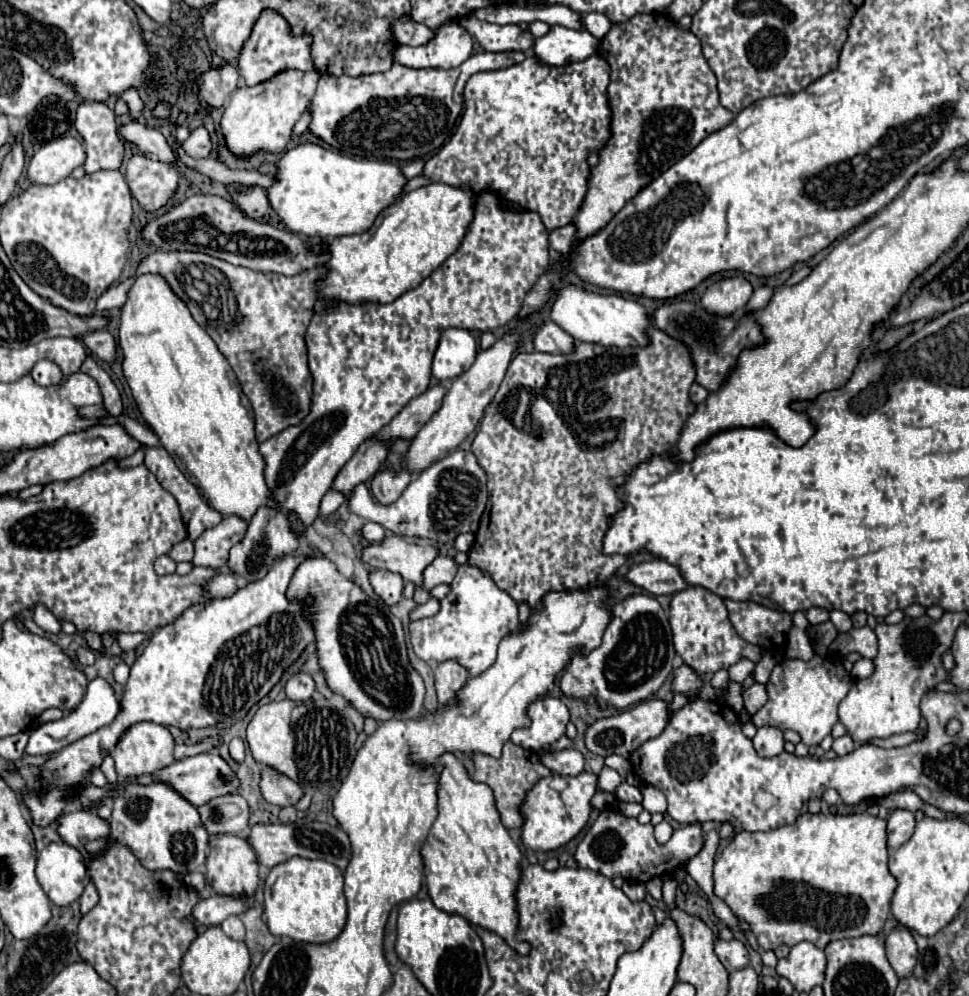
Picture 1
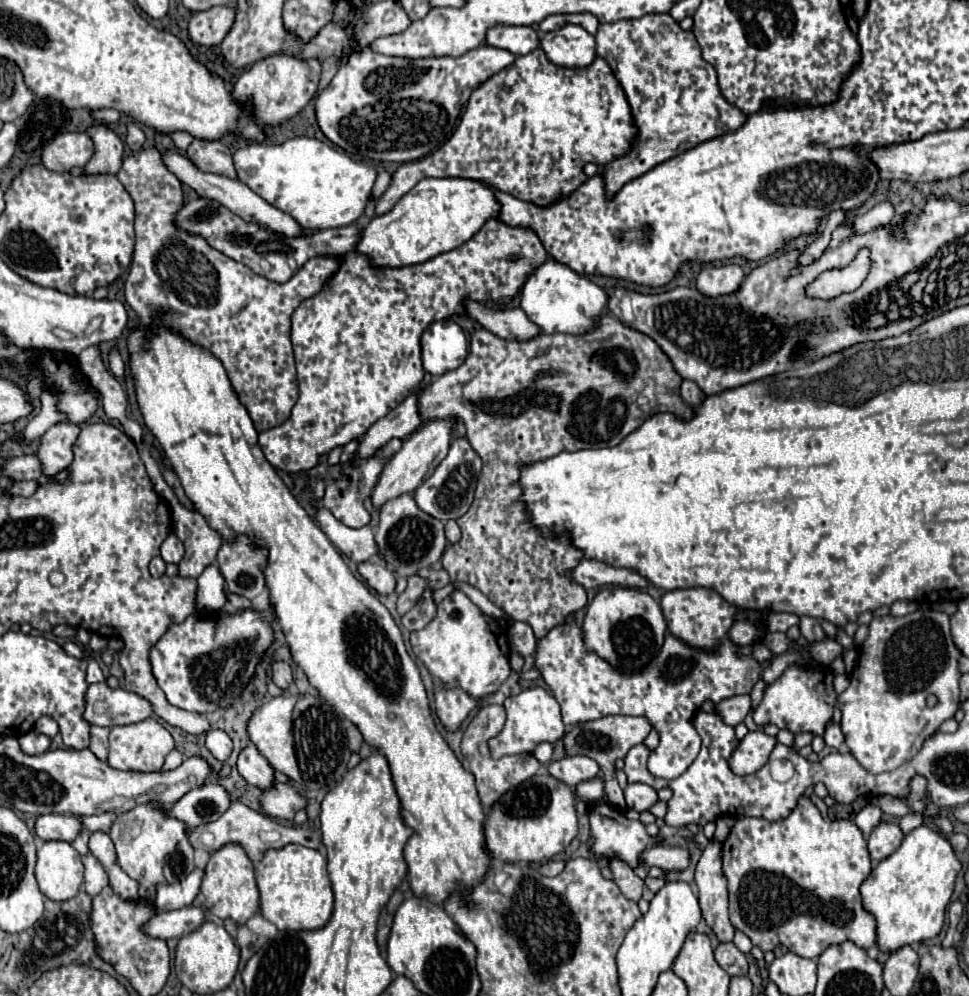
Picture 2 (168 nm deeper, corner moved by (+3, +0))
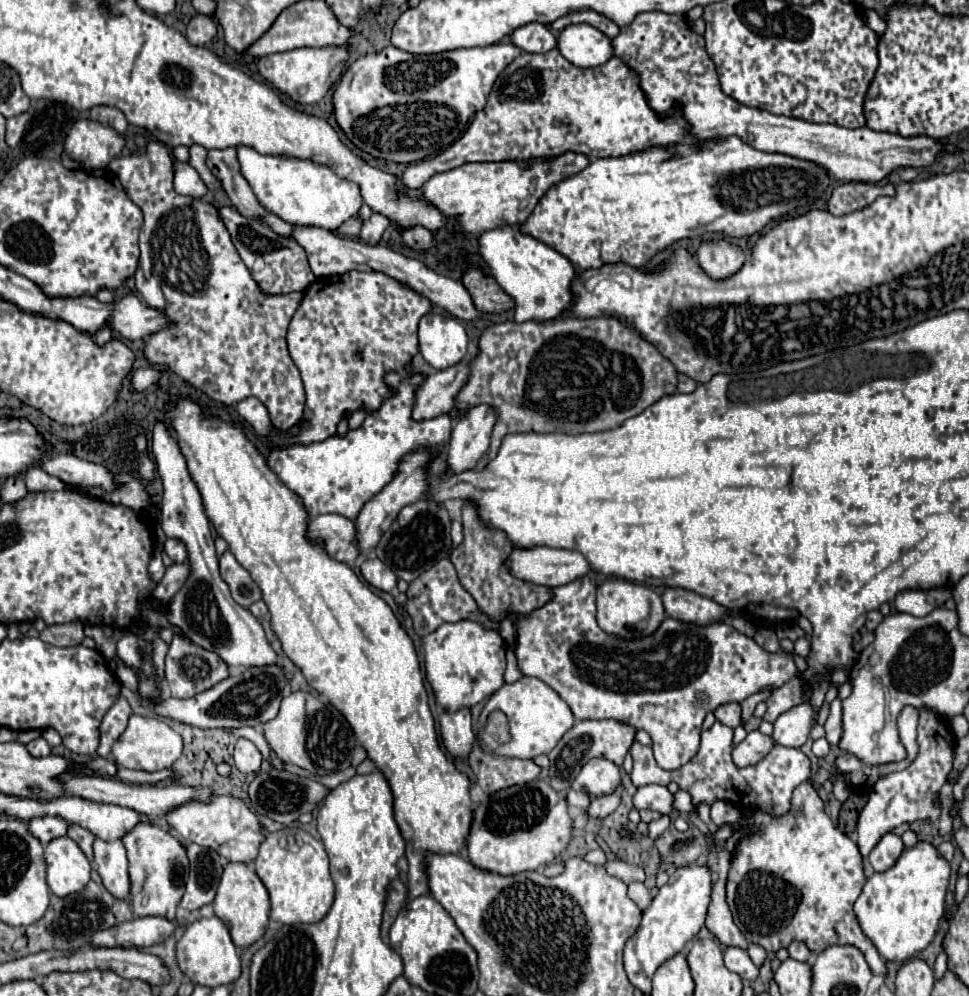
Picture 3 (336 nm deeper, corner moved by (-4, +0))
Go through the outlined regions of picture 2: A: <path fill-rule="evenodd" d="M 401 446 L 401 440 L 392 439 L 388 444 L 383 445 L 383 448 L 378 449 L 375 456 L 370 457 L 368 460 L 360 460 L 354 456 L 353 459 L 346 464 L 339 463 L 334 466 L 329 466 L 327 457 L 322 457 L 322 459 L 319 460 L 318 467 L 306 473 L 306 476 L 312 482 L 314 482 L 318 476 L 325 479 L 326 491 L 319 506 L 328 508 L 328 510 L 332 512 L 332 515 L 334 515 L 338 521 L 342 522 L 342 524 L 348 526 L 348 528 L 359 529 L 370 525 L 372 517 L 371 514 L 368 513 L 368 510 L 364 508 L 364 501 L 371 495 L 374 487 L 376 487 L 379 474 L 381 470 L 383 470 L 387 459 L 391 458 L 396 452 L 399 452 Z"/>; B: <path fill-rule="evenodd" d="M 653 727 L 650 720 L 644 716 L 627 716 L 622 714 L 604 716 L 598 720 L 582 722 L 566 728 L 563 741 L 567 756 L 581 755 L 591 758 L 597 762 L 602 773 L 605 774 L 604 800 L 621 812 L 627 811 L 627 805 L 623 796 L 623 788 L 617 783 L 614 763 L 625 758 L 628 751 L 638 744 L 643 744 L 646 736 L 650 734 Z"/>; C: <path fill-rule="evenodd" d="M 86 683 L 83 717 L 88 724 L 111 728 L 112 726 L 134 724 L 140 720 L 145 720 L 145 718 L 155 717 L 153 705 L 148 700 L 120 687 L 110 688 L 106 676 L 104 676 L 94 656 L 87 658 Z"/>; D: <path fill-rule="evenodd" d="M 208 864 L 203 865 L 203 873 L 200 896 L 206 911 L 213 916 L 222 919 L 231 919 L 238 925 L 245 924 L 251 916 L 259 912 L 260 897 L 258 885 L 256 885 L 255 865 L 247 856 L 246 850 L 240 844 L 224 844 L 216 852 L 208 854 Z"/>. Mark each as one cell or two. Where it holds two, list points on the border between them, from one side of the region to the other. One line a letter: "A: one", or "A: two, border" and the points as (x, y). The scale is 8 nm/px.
A: one
B: one
C: one
D: one

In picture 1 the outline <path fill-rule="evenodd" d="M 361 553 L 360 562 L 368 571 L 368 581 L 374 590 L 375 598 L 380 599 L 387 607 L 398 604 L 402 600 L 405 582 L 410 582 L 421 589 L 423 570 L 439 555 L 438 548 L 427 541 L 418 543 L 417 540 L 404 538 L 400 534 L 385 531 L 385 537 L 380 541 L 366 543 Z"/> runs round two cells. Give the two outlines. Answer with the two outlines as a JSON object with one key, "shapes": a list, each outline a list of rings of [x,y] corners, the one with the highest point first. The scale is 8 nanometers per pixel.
{"shapes":[[[[385,531],[385,537],[380,541],[366,543],[361,553],[360,562],[364,564],[369,570],[383,569],[400,574],[405,582],[410,582],[418,589],[421,589],[423,582],[423,570],[428,564],[431,564],[439,555],[438,548],[431,546],[427,541],[418,543],[417,540],[411,538],[404,538],[400,534]]],[[[372,569],[368,571],[368,581],[374,590],[375,598],[380,599],[387,607],[402,600],[405,581],[400,574],[389,570]]]]}

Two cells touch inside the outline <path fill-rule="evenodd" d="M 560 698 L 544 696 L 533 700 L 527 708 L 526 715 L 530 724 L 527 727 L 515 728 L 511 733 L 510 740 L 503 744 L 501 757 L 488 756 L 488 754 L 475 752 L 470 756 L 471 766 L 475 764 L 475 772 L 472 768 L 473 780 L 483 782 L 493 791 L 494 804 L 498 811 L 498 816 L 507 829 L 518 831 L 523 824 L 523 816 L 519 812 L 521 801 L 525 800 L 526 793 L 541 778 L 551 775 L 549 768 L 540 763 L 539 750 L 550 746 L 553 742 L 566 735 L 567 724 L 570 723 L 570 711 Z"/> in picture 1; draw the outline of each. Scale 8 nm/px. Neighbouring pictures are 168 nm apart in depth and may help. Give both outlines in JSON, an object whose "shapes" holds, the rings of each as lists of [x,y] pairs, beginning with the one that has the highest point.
{"shapes":[[[[544,696],[533,700],[527,708],[526,715],[530,724],[515,728],[510,742],[523,748],[539,751],[566,735],[570,723],[570,711],[560,698]]],[[[507,740],[503,744],[501,757],[488,756],[488,754],[475,752],[470,756],[471,766],[475,764],[475,772],[472,768],[471,775],[473,780],[483,782],[493,791],[494,804],[498,811],[498,816],[507,829],[518,831],[523,824],[523,816],[519,812],[521,801],[525,800],[526,793],[529,792],[533,785],[541,778],[551,775],[549,768],[540,763],[540,753],[529,750],[522,746],[513,744]]]]}

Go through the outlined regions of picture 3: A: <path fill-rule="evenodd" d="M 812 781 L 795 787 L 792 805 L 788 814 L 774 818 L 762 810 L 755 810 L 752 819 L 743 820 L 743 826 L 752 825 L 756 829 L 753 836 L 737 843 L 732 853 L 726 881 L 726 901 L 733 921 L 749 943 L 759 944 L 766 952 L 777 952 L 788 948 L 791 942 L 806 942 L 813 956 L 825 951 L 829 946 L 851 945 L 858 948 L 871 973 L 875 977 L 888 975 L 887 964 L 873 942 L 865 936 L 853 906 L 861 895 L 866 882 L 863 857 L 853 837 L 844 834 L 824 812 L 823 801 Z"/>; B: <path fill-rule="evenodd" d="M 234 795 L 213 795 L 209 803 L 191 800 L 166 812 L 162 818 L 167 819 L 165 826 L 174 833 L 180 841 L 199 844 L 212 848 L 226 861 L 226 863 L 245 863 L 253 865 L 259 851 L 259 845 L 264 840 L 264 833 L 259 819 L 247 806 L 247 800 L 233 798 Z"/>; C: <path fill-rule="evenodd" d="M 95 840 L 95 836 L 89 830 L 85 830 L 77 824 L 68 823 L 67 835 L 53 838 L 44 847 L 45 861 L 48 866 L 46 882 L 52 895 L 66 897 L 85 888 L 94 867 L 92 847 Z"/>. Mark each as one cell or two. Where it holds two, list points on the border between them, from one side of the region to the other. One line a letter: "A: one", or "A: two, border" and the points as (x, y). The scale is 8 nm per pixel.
A: one
B: one
C: two, border (65, 835), (68, 835), (78, 845), (92, 864)

